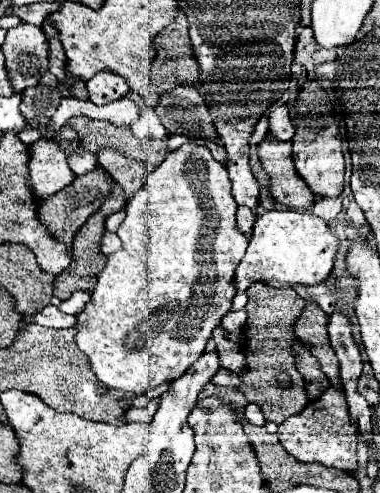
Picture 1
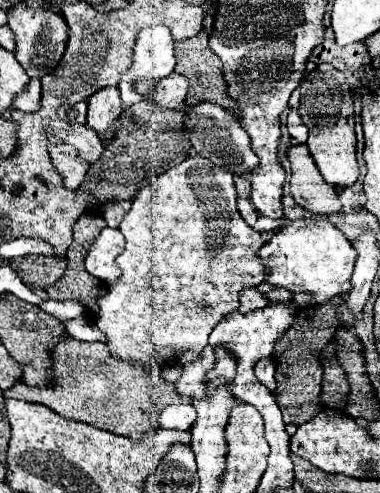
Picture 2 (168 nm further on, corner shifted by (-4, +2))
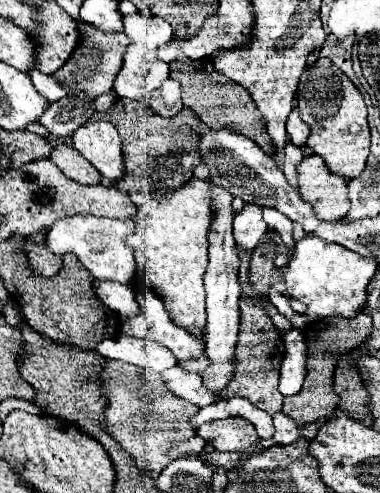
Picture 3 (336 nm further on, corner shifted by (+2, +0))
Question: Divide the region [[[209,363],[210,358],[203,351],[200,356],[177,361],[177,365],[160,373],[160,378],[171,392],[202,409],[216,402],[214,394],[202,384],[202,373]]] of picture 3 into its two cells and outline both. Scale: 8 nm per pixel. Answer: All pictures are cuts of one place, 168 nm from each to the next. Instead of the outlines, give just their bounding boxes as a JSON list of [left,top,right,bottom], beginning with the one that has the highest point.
[[177,351,210,376],[160,365,216,409]]

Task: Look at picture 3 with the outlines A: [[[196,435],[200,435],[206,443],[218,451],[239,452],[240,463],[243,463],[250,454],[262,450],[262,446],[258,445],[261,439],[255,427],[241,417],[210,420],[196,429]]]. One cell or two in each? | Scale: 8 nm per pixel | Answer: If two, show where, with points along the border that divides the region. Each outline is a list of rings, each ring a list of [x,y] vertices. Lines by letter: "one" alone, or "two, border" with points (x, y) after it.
A: one

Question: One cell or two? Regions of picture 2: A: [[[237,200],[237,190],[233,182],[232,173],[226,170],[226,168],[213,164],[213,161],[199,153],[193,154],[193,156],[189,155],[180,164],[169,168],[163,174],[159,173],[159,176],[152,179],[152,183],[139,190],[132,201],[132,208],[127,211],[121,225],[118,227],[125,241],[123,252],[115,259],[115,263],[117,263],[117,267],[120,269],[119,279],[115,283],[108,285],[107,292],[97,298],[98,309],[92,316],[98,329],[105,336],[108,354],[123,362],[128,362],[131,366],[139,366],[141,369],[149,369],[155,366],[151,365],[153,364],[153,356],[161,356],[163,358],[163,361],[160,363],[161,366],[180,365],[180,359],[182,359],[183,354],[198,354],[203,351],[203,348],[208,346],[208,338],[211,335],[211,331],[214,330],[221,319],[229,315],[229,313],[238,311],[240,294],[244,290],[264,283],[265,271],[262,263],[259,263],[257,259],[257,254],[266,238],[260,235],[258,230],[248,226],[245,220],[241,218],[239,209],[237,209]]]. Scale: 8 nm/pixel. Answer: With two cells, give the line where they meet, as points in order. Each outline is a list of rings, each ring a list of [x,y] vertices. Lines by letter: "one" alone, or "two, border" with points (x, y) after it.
A: one

